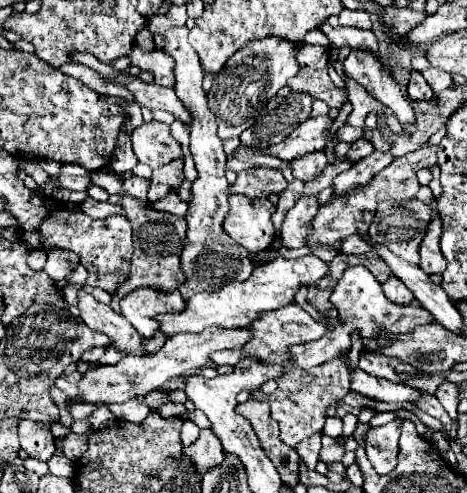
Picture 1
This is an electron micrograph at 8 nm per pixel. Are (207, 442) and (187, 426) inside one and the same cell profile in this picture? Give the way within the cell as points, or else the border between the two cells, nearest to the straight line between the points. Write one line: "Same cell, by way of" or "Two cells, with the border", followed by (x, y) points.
Two cells, with the border (185, 448), (190, 447), (190, 445), (193, 445), (197, 441), (201, 430)

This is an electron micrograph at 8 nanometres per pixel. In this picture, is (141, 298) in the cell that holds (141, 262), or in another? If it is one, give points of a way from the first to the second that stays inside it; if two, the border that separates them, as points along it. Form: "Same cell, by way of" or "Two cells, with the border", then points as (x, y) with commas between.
Two cells, with the border (122, 314), (120, 301), (128, 293), (136, 289), (148, 287), (158, 291), (175, 291), (178, 289)

